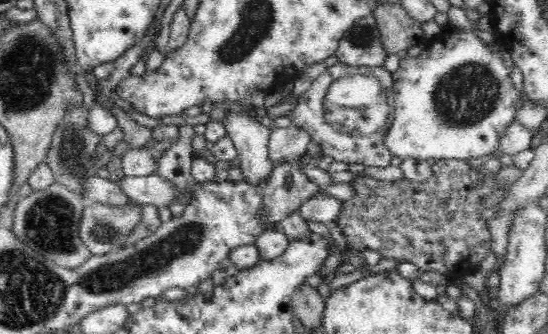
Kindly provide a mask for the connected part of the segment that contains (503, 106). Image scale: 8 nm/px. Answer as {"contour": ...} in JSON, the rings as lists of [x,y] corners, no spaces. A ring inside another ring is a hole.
{"contour":[[[449,34],[449,38],[445,38],[445,44],[453,44],[457,48],[427,48],[423,49],[419,56],[406,57],[400,60],[399,69],[392,74],[393,89],[395,97],[395,119],[391,128],[383,140],[385,147],[391,151],[392,156],[398,156],[400,159],[404,158],[416,158],[419,160],[429,160],[434,158],[435,160],[471,160],[471,158],[481,158],[481,156],[487,156],[487,154],[493,154],[503,138],[503,134],[515,120],[516,109],[519,93],[515,88],[510,76],[510,70],[505,66],[505,60],[499,52],[491,50],[491,46],[479,39],[477,34]]]}

